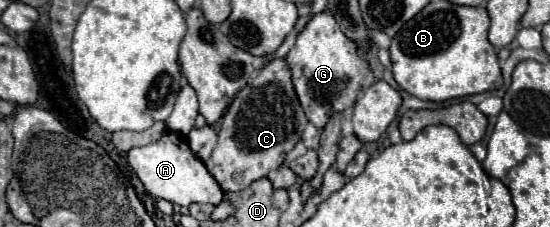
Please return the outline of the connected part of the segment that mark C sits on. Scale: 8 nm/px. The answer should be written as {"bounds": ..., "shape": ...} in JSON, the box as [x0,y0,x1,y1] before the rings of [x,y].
{"bounds":[206,58,308,192],"shape":[[[274,58],[258,76],[242,88],[220,122],[218,144],[206,162],[208,172],[216,178],[224,192],[248,188],[254,180],[268,176],[270,170],[282,166],[286,154],[300,140],[308,118],[298,102],[292,86],[292,74],[286,58]]]}

